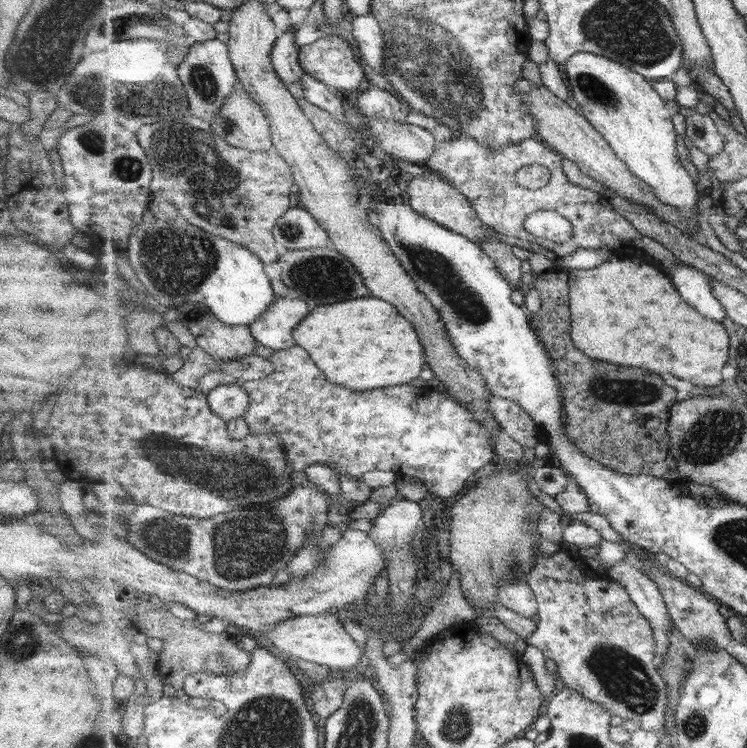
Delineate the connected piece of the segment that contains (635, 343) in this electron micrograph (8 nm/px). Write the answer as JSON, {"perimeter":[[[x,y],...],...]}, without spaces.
{"perimeter":[[[613,254],[603,266],[597,266],[595,270],[575,269],[566,272],[570,276],[572,339],[586,356],[637,368],[649,366],[649,370],[657,374],[669,372],[681,380],[693,382],[700,391],[723,382],[723,368],[730,362],[731,346],[726,326],[689,306],[665,272],[644,260],[617,254]]]}

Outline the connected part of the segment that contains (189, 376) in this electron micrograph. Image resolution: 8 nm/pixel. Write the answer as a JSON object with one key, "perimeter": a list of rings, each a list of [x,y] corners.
{"perimeter":[[[198,344],[189,354],[189,359],[172,377],[181,385],[199,390],[198,384],[202,376],[212,370],[218,370],[220,364],[205,352]]]}

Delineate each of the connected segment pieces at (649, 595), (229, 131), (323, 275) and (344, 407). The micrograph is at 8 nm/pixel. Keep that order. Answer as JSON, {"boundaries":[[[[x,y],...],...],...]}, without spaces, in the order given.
{"boundaries":[[[[625,561],[617,562],[607,573],[608,578],[627,589],[629,597],[641,614],[651,622],[657,645],[655,663],[661,666],[669,646],[669,637],[676,626],[670,618],[667,603],[659,586],[643,571]]],[[[241,85],[221,106],[211,126],[218,136],[237,148],[251,152],[269,152],[275,148],[270,121]]],[[[334,247],[285,250],[282,251],[277,263],[282,271],[280,278],[287,286],[287,296],[306,300],[309,304],[313,304],[313,308],[321,306],[321,304],[333,304],[333,302],[341,302],[341,300],[351,300],[351,298],[373,296],[371,289],[365,284],[364,278],[355,268],[355,265]]],[[[299,345],[275,351],[269,360],[275,365],[273,374],[243,382],[251,397],[245,419],[252,434],[274,432],[285,442],[289,470],[304,471],[312,464],[322,464],[359,478],[370,470],[393,471],[400,479],[417,480],[430,493],[449,498],[459,494],[479,468],[495,461],[490,430],[441,385],[430,387],[415,382],[368,391],[345,388],[330,381]]]]}

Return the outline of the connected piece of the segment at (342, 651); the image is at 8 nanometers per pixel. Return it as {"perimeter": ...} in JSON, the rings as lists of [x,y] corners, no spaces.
{"perimeter":[[[332,611],[322,616],[294,617],[278,623],[275,630],[268,632],[269,627],[262,633],[267,634],[267,641],[272,642],[280,652],[288,652],[290,656],[315,662],[332,670],[340,670],[344,674],[357,674],[366,662],[364,647],[347,633],[345,627],[337,620],[338,614],[338,611]]]}

